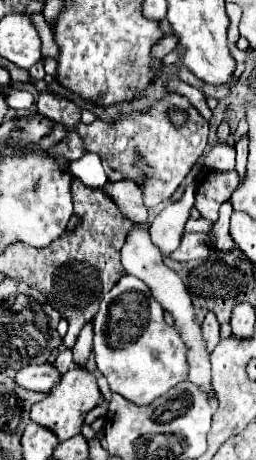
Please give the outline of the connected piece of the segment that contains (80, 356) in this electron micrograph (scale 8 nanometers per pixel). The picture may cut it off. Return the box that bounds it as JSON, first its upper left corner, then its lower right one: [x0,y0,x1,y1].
[72,323,92,367]

